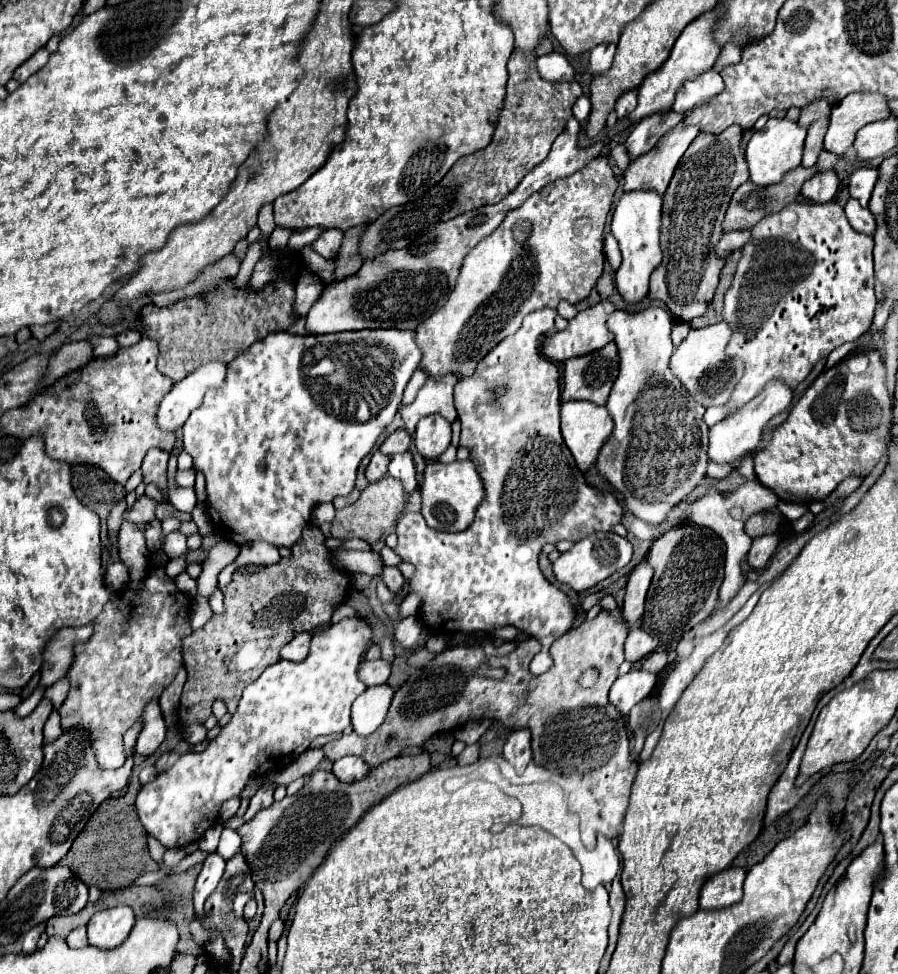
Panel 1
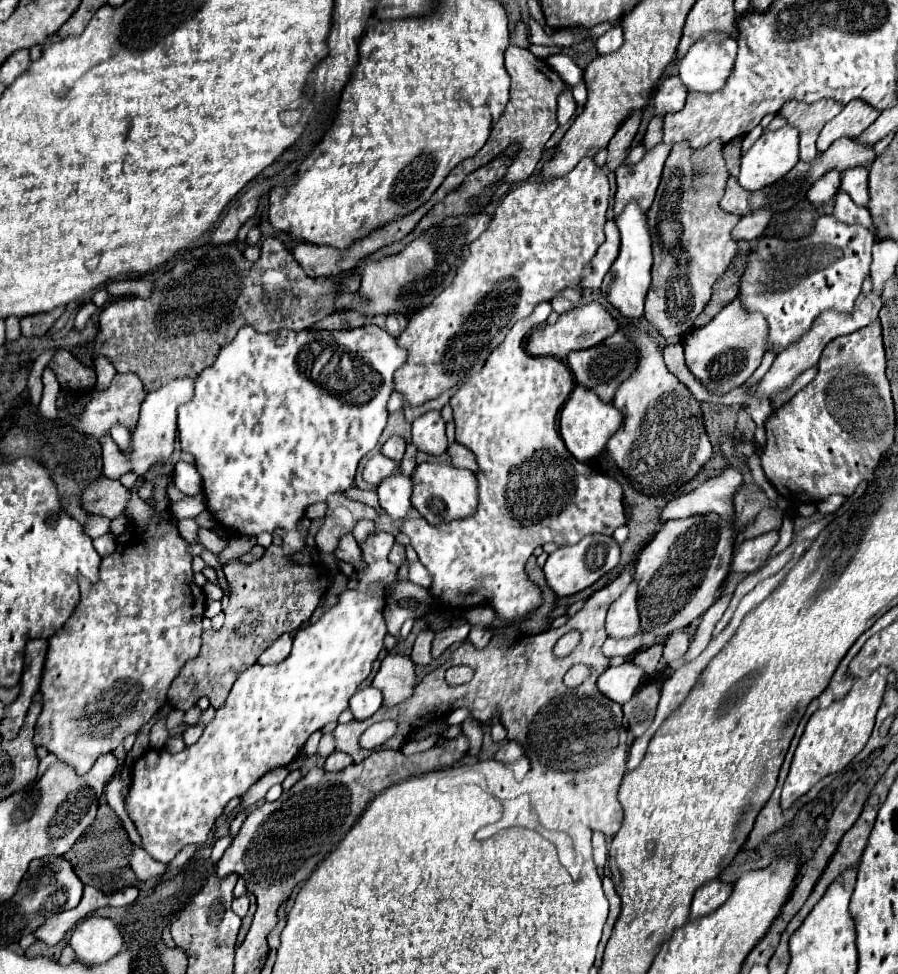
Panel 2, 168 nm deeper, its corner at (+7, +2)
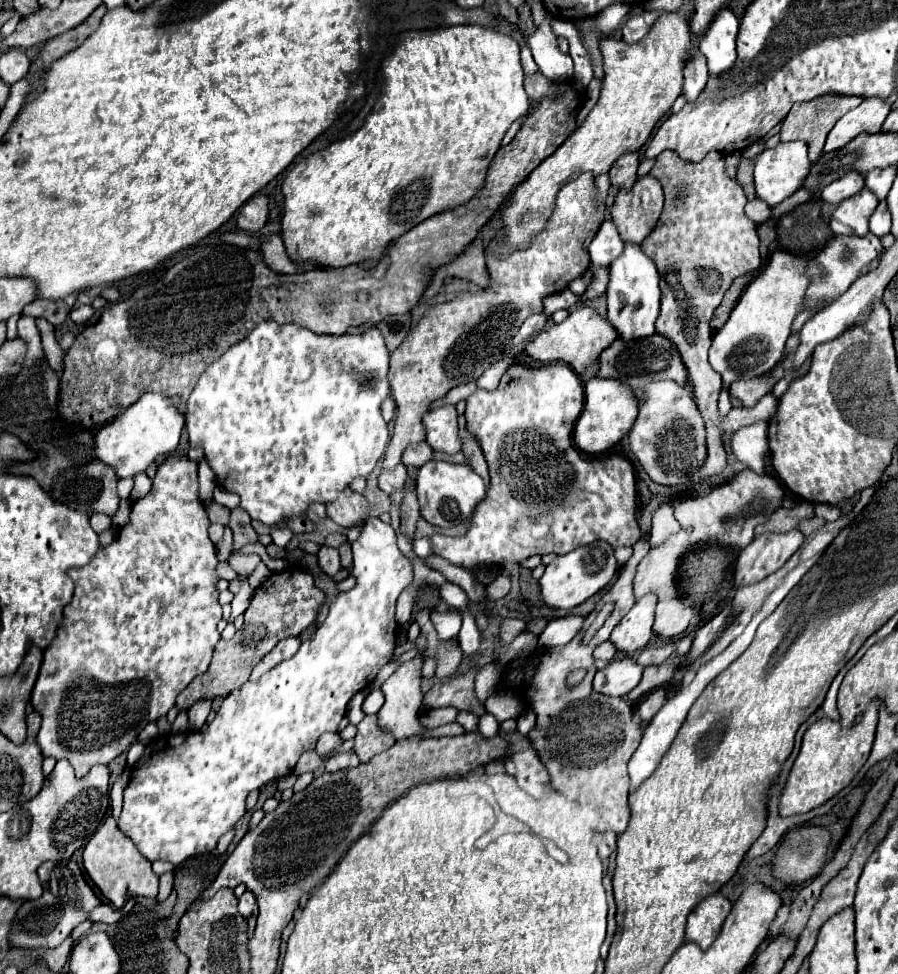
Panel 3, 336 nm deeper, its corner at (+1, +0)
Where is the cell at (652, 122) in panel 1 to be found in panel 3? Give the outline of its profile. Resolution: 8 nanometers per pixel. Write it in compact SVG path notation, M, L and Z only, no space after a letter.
M695 50L691 54L691 58L687 60L685 68L683 68L683 94L687 96L687 102L695 102L695 98L699 96L699 92L705 88L709 72L707 72L707 60L703 60L703 54L699 50Z

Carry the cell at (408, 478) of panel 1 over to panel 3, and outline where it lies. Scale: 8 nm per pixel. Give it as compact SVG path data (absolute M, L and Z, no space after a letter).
M369 518L361 528L359 538L353 542L351 574L357 584L349 592L339 592L331 604L325 622L317 632L301 642L299 652L277 664L257 682L245 682L239 690L231 692L215 720L205 732L169 734L145 746L143 756L131 774L125 788L125 802L119 816L119 830L131 838L137 850L151 862L167 860L181 864L183 860L209 854L215 850L217 840L235 828L245 816L245 798L251 790L279 780L293 772L299 756L313 750L323 732L339 732L339 722L347 712L349 700L363 690L381 666L385 666L395 650L395 602L399 594L413 582L413 566L409 558L397 548L395 530L379 518Z

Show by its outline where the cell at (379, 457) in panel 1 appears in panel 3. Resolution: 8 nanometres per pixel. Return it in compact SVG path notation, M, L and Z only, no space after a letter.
M399 464L393 472L387 472L387 470L381 472L381 476L379 476L379 488L387 496L391 496L393 492L397 492L397 490L403 488L405 480L407 480L407 468L403 464Z

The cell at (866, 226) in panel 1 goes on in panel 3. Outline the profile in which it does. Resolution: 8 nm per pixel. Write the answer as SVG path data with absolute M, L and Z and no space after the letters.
M863 188L857 196L843 200L831 214L829 228L833 234L857 234L863 236L869 232L869 218L877 208L879 200L869 190Z

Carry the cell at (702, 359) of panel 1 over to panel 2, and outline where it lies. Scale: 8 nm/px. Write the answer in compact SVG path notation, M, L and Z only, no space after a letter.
M737 300L727 304L707 326L695 328L683 338L685 364L689 372L707 388L711 394L727 394L739 388L761 364L765 354L767 322L761 314L749 314Z

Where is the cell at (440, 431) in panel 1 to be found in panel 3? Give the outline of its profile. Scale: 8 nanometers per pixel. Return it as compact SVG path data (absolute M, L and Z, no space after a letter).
M439 406L425 414L423 424L427 426L427 442L437 452L455 454L461 450L459 438L459 424L457 424L457 410L455 406Z

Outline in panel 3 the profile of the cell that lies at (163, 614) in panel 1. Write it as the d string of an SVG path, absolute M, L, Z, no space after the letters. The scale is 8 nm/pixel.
M167 456L167 460L163 460L157 468L157 476L153 480L153 488L147 496L135 500L133 508L131 508L131 516L129 522L119 530L117 538L109 544L99 548L97 556L81 568L71 568L69 576L71 580L75 580L75 594L71 598L71 602L65 606L63 612L63 620L57 628L57 634L53 638L53 642L49 644L49 648L45 650L45 658L41 664L41 672L37 678L37 684L33 688L31 694L31 704L33 708L41 714L43 722L41 722L41 730L37 734L37 742L41 746L43 756L53 756L57 760L67 760L71 762L75 776L83 778L95 764L109 764L111 760L115 760L119 754L127 752L129 746L137 740L139 732L149 724L155 722L157 718L165 716L169 712L171 706L175 706L175 698L177 694L189 686L189 682L203 674L209 668L209 660L213 654L215 644L219 642L219 632L217 632L217 622L221 620L221 604L219 604L219 590L217 590L217 582L219 576L215 572L219 560L215 554L215 544L209 540L207 528L209 528L209 516L205 510L205 504L199 498L199 484L197 484L197 462L189 460L187 456Z

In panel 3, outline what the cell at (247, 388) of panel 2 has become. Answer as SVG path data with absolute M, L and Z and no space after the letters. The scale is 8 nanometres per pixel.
M265 320L261 322L247 338L231 346L219 360L215 360L199 378L195 384L189 400L187 400L187 430L191 446L203 446L205 456L211 464L211 468L217 474L217 482L241 496L241 508L249 512L253 520L261 520L263 524L275 526L277 522L285 518L305 516L311 502L331 502L337 498L341 490L349 486L349 482L357 476L369 476L379 458L385 454L387 442L389 442L389 430L387 422L381 416L381 402L389 396L389 352L385 346L385 340L377 328L369 328L363 334L345 334L345 336L317 336L309 330L297 328L293 324L279 326L277 322Z

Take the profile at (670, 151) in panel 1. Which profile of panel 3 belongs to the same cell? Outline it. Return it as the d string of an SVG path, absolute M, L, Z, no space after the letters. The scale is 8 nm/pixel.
M649 174L639 178L631 192L619 192L611 218L625 244L643 242L655 228L663 208L661 184Z

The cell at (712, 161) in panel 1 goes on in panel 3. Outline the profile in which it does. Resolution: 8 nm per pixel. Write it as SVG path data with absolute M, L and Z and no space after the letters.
M709 152L699 164L683 162L675 156L667 164L655 164L649 174L661 182L665 192L661 218L655 230L641 242L643 252L655 260L661 278L661 316L655 326L659 334L675 342L683 362L687 364L695 404L707 430L707 460L699 472L701 478L707 478L725 468L721 430L725 430L725 434L733 434L747 424L755 424L759 420L767 422L777 410L777 398L767 394L753 408L736 407L729 416L719 418L717 396L721 376L707 362L707 350L711 346L709 320L715 308L721 304L725 292L737 276L753 272L761 264L757 226L743 212L747 204L745 192L727 176L725 156L721 152Z

